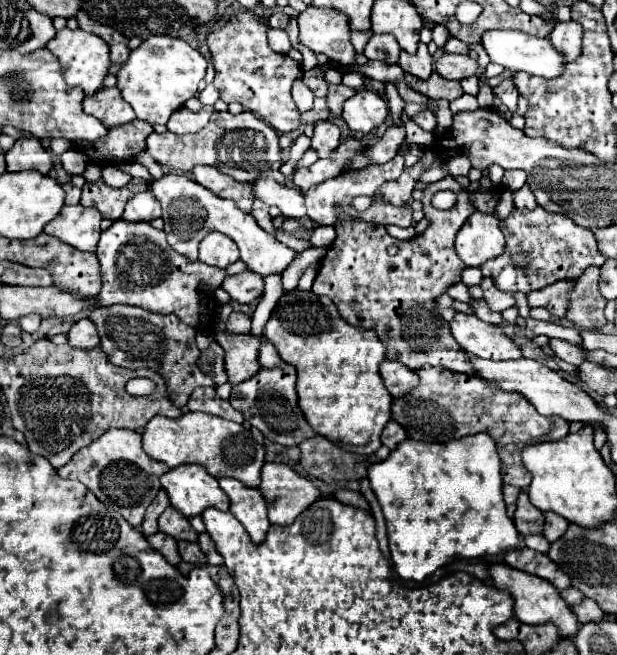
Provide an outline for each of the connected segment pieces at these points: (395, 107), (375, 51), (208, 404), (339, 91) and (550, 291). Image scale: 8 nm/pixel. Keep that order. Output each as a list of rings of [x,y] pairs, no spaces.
[[[386,82],[385,85],[385,97],[388,102],[388,107],[391,113],[394,124],[401,124],[403,122],[401,114],[405,106],[405,102],[399,96],[397,89],[391,83]]]
[[[373,34],[373,38],[367,42],[363,54],[369,60],[381,60],[381,62],[393,64],[393,62],[397,62],[399,52],[401,52],[401,48],[391,34]]]
[[[195,388],[195,392],[191,394],[191,400],[187,404],[189,410],[197,410],[197,412],[207,412],[207,414],[215,414],[221,416],[225,420],[243,424],[243,414],[237,412],[227,400],[221,400],[215,392],[215,388]]]
[[[329,84],[329,94],[327,94],[327,110],[333,114],[333,116],[341,116],[343,112],[343,102],[347,98],[351,98],[355,94],[353,88],[345,86],[345,84]]]
[[[559,282],[547,288],[541,288],[539,292],[529,292],[527,294],[529,308],[545,308],[553,316],[563,318],[563,312],[567,308],[567,292],[571,290],[571,284],[573,282]]]

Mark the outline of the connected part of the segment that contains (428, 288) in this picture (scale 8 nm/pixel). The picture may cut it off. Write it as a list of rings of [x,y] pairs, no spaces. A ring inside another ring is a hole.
[[[451,176],[427,184],[421,202],[429,226],[423,234],[405,242],[391,238],[385,228],[377,224],[355,224],[355,220],[339,224],[337,238],[327,250],[317,274],[317,294],[331,298],[343,320],[351,326],[375,330],[387,348],[389,360],[399,360],[411,370],[431,364],[473,376],[475,372],[471,372],[471,364],[467,364],[465,350],[455,344],[447,322],[435,310],[435,298],[449,286],[461,282],[465,266],[455,252],[455,234],[475,208],[469,202],[469,194]],[[439,190],[451,190],[459,196],[459,204],[451,212],[441,212],[431,206],[431,196]],[[391,244],[399,246],[397,256],[385,252]]]

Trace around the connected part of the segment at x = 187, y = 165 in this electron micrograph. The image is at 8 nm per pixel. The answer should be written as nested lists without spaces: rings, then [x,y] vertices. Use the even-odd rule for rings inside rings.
[[[213,112],[209,124],[197,134],[177,136],[173,132],[165,134],[153,132],[147,138],[147,152],[153,156],[157,164],[169,166],[175,172],[187,174],[191,172],[193,166],[207,164],[235,180],[245,180],[245,182],[259,178],[263,172],[271,168],[273,162],[281,160],[277,132],[267,122],[259,120],[253,112],[243,112],[237,116],[229,112]]]

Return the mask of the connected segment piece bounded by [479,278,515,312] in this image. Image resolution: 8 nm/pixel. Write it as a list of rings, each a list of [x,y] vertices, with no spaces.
[[[483,278],[481,280],[481,290],[483,290],[483,300],[487,302],[487,306],[493,310],[493,312],[503,312],[505,308],[511,308],[515,304],[513,296],[507,294],[507,292],[499,292],[493,284],[491,278]]]

